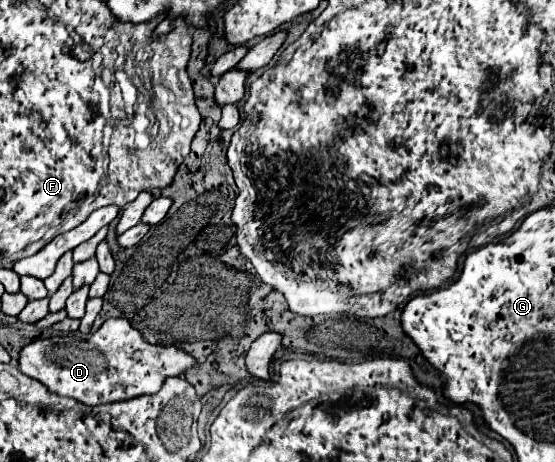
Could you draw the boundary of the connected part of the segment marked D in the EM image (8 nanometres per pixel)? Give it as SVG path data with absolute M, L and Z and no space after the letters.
M108 318L88 336L62 334L34 340L20 350L18 358L22 374L40 380L52 394L68 396L88 406L156 394L168 376L180 376L196 364L198 360L182 348L150 344L126 318Z

